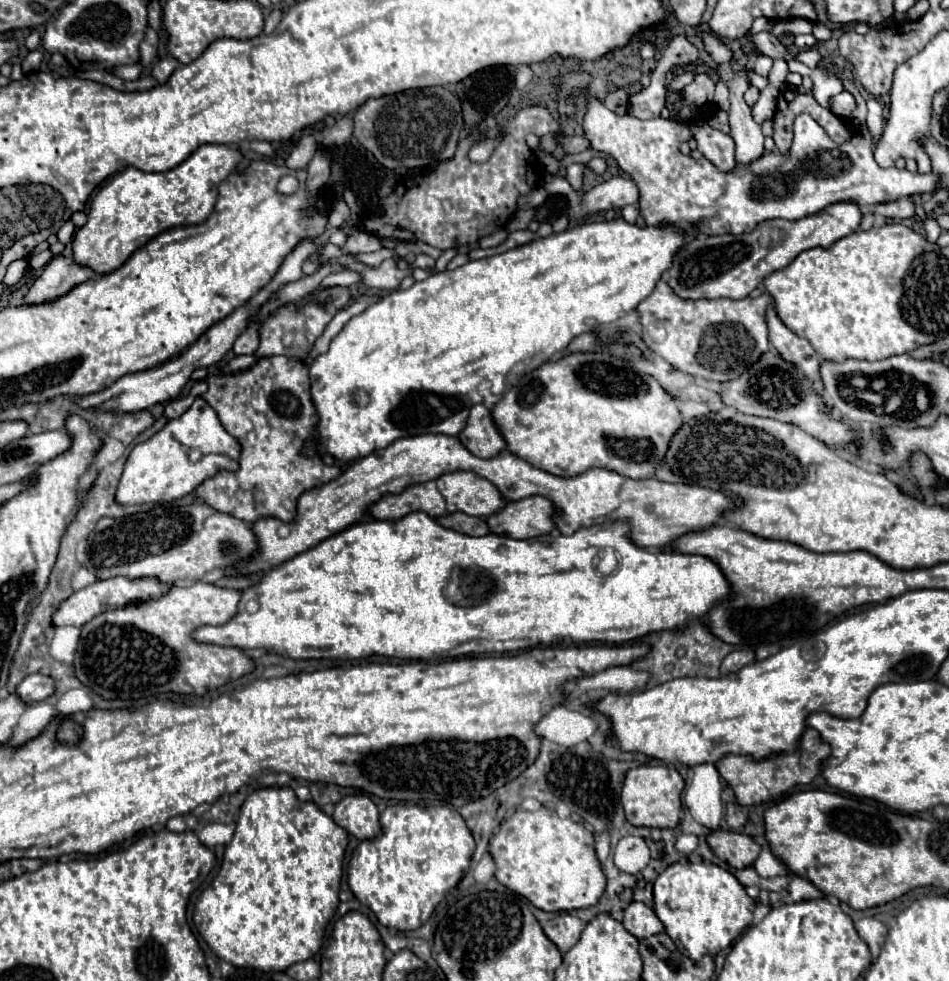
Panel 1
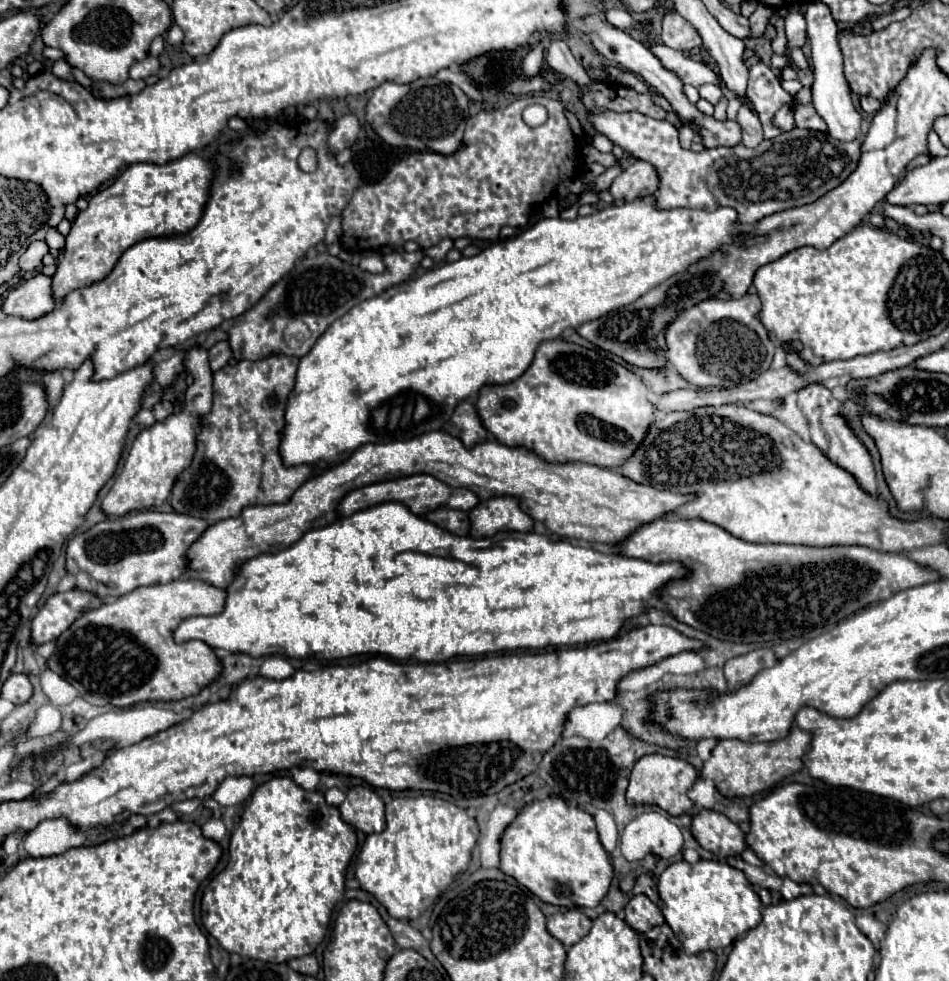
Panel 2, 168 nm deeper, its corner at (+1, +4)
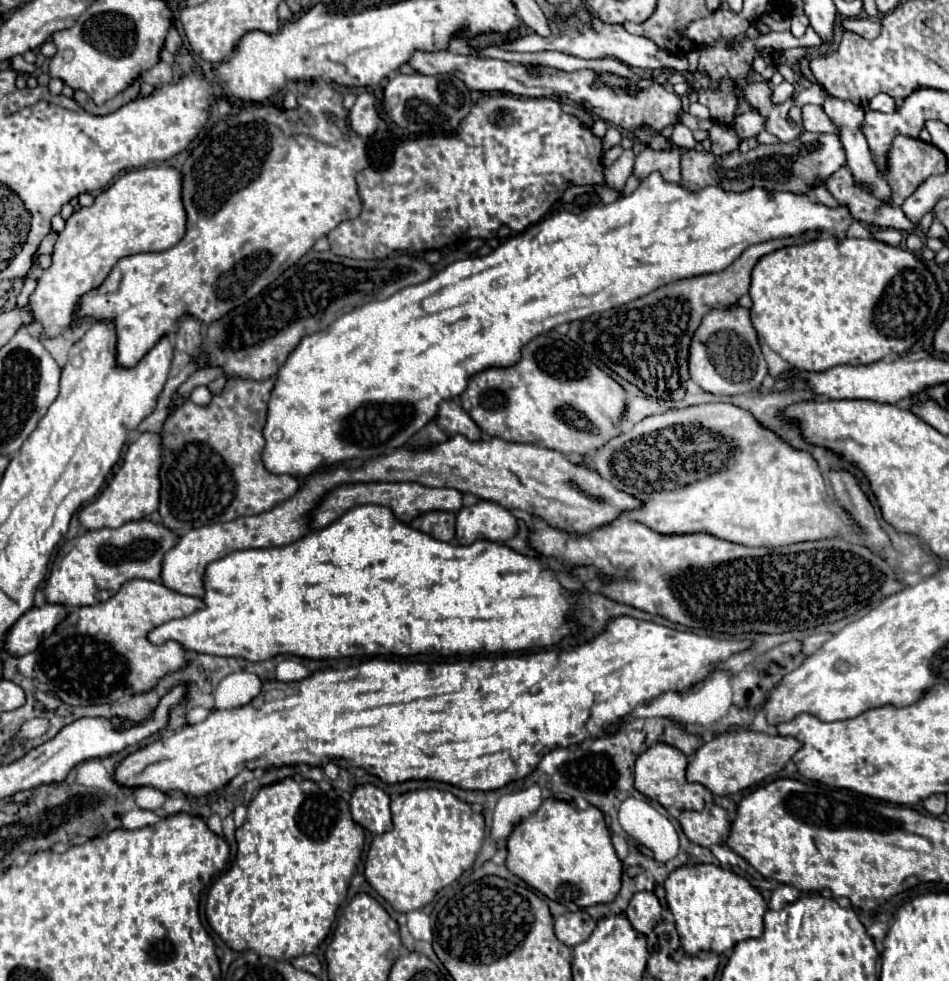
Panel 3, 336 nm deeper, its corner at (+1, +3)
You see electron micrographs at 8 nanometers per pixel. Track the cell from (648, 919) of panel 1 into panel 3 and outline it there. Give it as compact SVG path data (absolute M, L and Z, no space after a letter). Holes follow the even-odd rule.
M638 892L638 894L634 894L628 908L626 908L628 920L642 934L650 934L654 930L654 926L658 922L662 922L660 912L662 912L662 906L660 906L658 898L654 896L654 892Z

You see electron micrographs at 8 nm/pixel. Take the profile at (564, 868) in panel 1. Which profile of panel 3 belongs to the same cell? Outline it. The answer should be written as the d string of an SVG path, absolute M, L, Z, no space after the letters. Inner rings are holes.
M544 800L508 838L506 868L526 884L568 908L588 908L616 898L622 886L622 862L610 840L604 814L596 806L578 810L562 800Z

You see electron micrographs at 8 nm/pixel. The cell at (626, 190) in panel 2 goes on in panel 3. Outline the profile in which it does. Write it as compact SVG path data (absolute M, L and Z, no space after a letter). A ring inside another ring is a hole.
M670 144L662 150L652 150L652 148L644 148L634 164L634 174L638 176L638 180L644 180L648 174L652 172L662 172L662 176L666 176L666 180L670 182L682 182L682 174L680 174L680 156L688 152L682 146Z

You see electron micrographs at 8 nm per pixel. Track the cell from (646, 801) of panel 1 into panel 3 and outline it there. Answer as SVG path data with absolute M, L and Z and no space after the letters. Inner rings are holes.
M658 742L658 744L650 746L642 756L638 756L634 786L638 792L648 796L650 800L660 802L664 808L676 806L678 810L702 810L706 788L702 784L690 784L686 780L686 776L684 776L686 766L688 766L688 758L682 752L678 752L678 748Z

